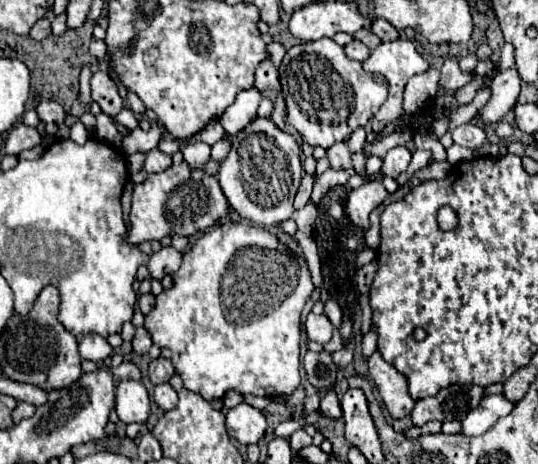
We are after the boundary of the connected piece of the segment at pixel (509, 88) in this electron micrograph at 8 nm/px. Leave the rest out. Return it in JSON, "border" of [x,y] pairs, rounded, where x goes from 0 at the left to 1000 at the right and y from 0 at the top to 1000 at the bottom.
{"border":[[[959,149],[933,153],[914,170],[914,179],[911,179],[914,209],[892,239],[896,256],[903,265],[918,269],[959,226],[963,205],[967,205],[967,179],[970,179],[970,170]]]}

